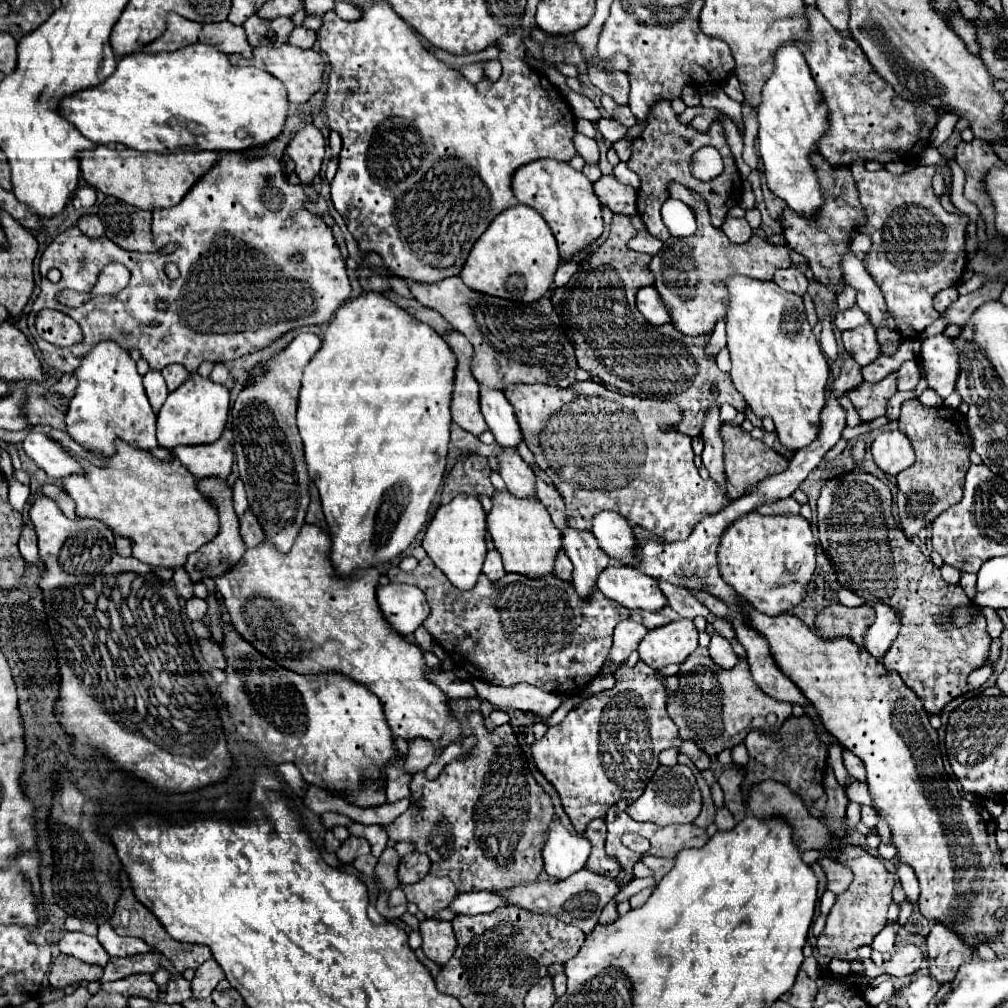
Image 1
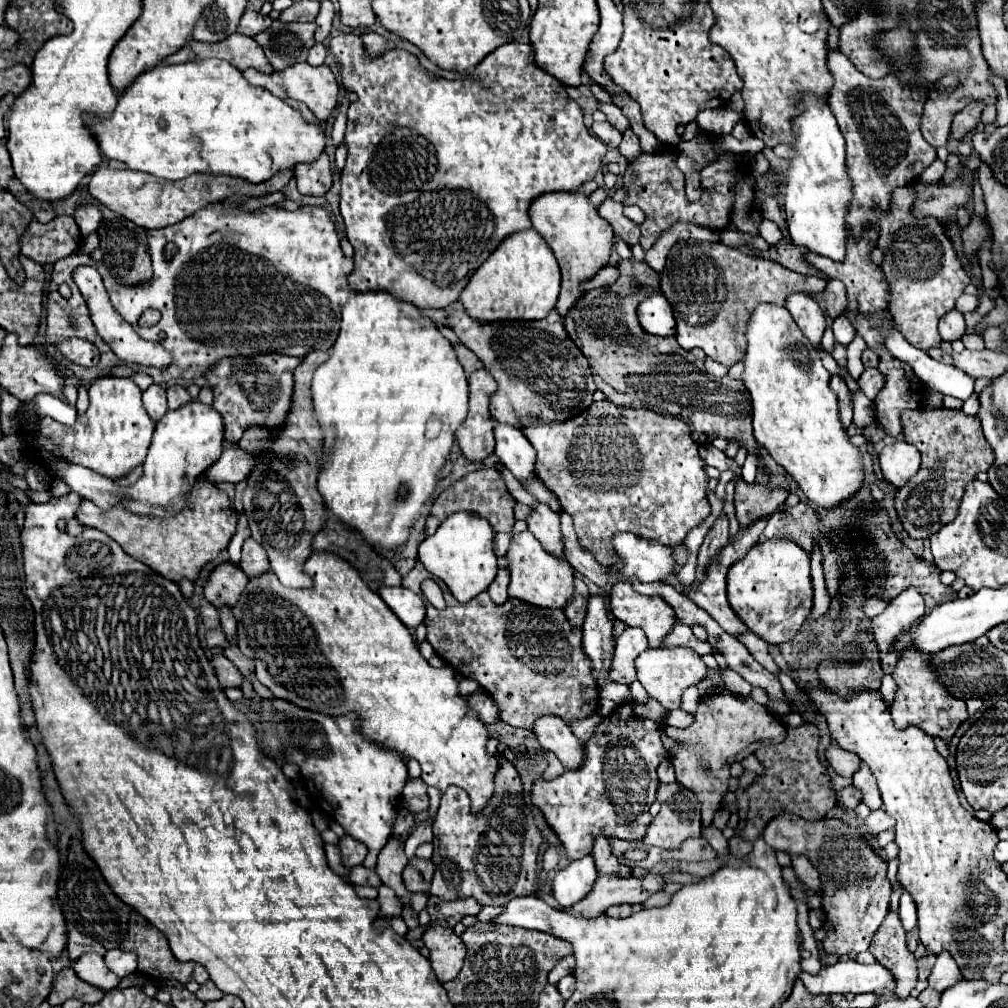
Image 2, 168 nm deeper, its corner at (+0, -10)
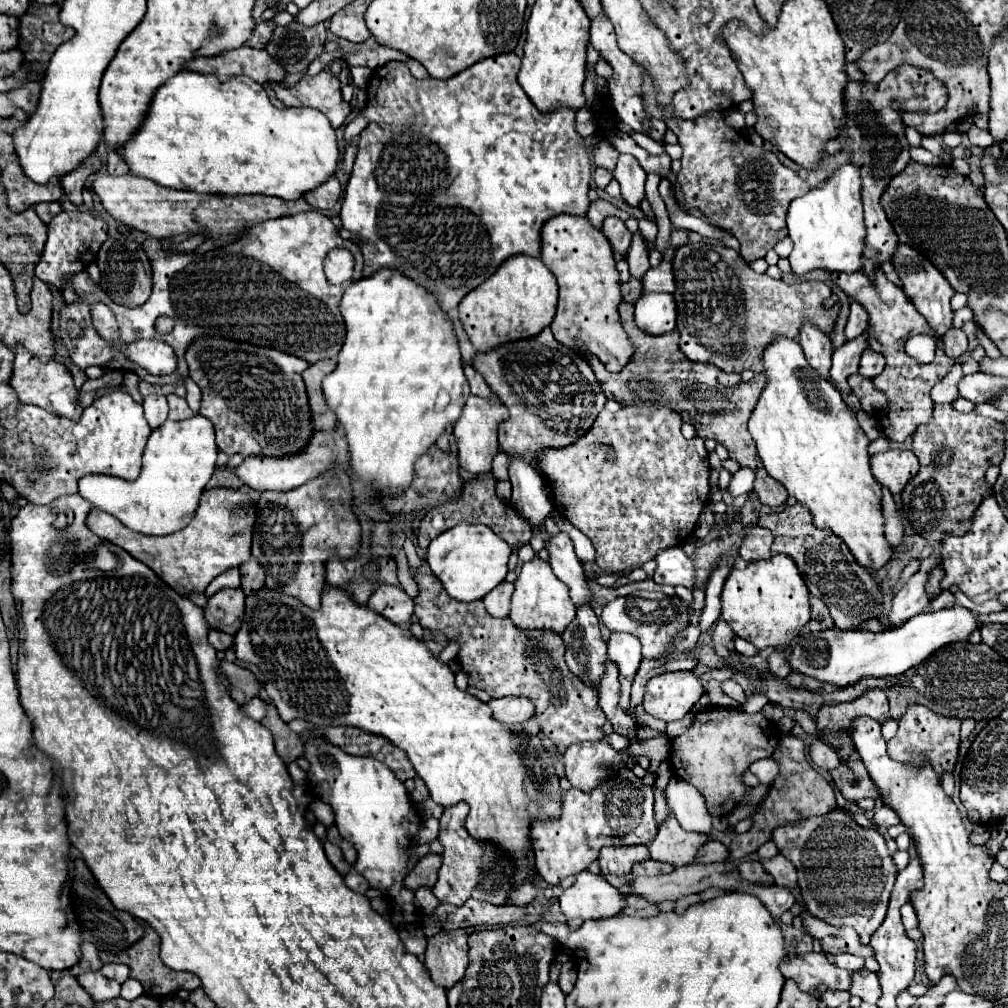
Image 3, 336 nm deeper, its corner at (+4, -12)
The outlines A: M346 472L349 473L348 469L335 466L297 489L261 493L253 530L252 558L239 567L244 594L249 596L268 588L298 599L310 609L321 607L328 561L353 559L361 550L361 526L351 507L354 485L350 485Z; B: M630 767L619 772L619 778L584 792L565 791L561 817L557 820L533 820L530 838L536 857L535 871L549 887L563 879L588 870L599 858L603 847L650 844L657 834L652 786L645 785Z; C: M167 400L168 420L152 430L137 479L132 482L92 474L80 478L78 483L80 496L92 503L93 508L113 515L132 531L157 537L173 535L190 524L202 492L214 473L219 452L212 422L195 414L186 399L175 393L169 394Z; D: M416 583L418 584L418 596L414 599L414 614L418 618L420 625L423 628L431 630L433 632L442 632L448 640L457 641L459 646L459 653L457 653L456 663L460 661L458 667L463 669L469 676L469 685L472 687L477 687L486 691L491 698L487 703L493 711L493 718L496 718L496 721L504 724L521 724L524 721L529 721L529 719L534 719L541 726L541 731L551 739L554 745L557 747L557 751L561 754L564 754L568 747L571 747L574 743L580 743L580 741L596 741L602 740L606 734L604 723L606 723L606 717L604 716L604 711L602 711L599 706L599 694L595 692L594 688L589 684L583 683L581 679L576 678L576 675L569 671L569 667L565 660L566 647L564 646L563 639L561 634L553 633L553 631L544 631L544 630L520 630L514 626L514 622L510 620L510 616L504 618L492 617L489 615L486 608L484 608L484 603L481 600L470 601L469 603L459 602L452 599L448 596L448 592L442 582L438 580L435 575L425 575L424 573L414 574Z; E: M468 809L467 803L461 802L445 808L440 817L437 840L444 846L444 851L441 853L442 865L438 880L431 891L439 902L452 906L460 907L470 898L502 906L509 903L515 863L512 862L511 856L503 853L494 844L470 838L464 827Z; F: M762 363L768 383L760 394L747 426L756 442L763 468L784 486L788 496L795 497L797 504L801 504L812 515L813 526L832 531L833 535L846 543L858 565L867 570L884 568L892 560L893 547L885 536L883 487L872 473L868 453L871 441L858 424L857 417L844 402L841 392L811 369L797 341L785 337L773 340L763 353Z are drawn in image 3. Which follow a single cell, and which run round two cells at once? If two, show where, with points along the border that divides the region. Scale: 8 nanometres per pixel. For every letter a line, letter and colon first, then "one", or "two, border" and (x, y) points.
A: two, border (252, 557), (264, 570), (265, 587)
B: one
C: two, border (195, 414), (183, 420), (168, 420)
D: two, border (491, 699), (512, 694), (525, 696), (534, 707), (535, 712), (532, 718)
E: one
F: one

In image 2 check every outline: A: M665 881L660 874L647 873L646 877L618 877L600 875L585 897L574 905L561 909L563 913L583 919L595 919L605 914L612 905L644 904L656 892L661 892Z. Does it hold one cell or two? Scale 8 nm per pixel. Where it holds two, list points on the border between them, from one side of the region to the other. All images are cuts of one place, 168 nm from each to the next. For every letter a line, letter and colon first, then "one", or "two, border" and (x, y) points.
A: one

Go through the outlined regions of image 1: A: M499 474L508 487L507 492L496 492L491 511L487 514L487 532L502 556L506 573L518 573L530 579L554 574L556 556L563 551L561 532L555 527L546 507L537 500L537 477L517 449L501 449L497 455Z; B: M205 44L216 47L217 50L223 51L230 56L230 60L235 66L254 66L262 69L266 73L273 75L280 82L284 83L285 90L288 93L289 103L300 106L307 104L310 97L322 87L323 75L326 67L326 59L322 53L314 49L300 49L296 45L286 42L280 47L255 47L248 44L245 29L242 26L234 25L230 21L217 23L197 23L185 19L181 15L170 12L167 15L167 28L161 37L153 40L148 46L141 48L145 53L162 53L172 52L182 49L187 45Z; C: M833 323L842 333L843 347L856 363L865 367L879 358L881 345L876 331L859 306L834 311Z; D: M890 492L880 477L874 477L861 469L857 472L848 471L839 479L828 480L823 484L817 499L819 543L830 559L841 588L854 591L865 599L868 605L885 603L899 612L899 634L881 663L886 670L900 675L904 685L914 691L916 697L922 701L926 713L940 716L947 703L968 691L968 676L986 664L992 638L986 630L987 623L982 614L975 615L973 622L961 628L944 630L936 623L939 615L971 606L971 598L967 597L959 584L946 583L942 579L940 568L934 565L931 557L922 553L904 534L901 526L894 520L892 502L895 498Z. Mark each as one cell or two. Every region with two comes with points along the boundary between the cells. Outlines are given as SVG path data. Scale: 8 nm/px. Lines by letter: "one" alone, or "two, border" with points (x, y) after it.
A: two, border (507, 492), (509, 491), (520, 498), (536, 499)
B: two, border (253, 48), (252, 55), (249, 58), (238, 53), (233, 53), (230, 56)
C: two, border (868, 322), (854, 328), (841, 332)
D: one

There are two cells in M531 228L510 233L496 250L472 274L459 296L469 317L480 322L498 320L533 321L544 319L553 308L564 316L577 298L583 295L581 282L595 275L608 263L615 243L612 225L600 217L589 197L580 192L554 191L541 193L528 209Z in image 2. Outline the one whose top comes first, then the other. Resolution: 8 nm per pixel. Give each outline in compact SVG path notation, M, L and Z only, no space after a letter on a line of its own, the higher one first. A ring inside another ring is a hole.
M554 191L541 193L531 201L528 209L531 228L542 235L556 256L561 270L561 286L555 309L564 316L577 298L583 295L581 282L595 275L608 263L615 243L612 225L600 217L589 197L580 192Z
M536 228L510 233L472 274L459 296L469 317L480 322L544 319L555 308L561 286L556 256Z

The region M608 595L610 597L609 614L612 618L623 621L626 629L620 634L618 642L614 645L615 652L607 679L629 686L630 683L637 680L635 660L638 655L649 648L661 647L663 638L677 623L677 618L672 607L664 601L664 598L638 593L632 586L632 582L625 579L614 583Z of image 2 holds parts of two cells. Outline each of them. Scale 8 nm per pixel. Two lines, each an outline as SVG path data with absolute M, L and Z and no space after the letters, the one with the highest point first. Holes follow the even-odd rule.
M625 579L614 583L608 595L612 618L643 629L649 648L661 647L665 635L677 623L676 614L664 598L638 593Z
M626 626L614 648L615 652L607 679L629 686L630 683L637 680L635 660L640 653L649 649L644 630Z

